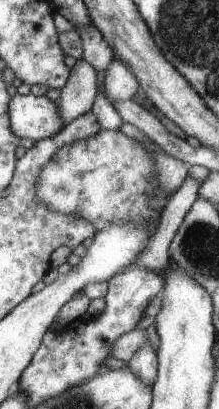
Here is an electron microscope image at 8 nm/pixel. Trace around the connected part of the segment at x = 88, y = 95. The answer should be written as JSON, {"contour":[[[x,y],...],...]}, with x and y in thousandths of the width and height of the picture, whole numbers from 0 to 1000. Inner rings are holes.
{"contour":[[[374,142],[352,144],[256,244],[288,298],[311,301],[411,269],[438,222],[438,171]]]}

